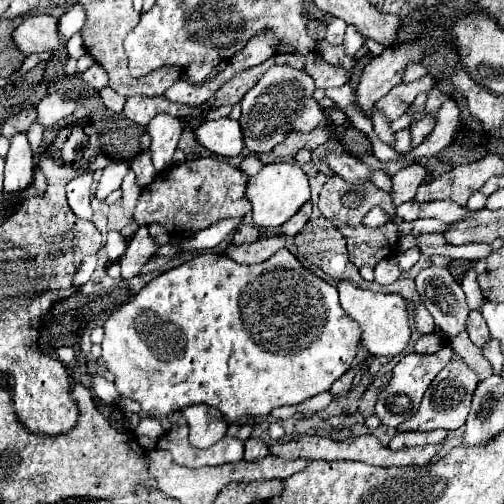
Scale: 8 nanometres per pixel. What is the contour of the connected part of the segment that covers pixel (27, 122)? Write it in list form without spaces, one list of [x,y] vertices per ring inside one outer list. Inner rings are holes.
[[[35,108],[23,110],[23,112],[19,112],[17,116],[11,116],[11,118],[3,124],[3,136],[5,136],[5,138],[13,138],[13,136],[19,134],[19,132],[27,132],[29,126],[35,122],[35,116],[37,116]]]

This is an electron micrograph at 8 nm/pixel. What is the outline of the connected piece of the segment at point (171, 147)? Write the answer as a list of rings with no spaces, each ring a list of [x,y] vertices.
[[[157,114],[147,126],[147,134],[151,136],[151,160],[163,172],[173,164],[171,158],[181,136],[181,122],[169,114]]]

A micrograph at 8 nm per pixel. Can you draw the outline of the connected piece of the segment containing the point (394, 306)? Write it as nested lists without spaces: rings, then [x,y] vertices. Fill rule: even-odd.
[[[341,280],[339,286],[339,296],[341,296],[341,308],[359,322],[361,332],[363,332],[363,346],[373,354],[373,356],[397,356],[403,352],[411,338],[411,326],[409,326],[409,316],[407,316],[407,300],[399,294],[381,294],[381,292],[371,292],[371,290],[359,290],[355,284],[349,280]]]

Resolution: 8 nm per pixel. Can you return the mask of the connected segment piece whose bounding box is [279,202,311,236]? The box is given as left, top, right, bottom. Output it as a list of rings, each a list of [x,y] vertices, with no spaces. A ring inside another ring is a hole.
[[[305,202],[305,204],[301,206],[301,210],[299,210],[293,218],[289,218],[279,230],[281,230],[283,234],[287,234],[287,236],[295,236],[295,234],[301,232],[301,228],[307,224],[309,216],[311,216],[311,202]]]

